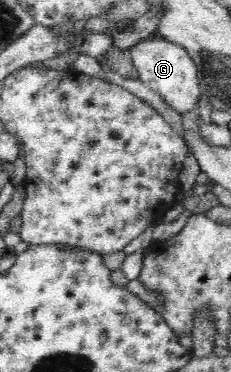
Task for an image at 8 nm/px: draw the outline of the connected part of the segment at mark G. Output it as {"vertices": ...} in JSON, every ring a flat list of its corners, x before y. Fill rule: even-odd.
{"vertices":[[150,35,130,48,131,60,137,68,138,79,153,93,157,93,162,101,177,114,191,114,197,111,197,101,201,97,200,78,195,62,177,44,165,40,163,37]]}

